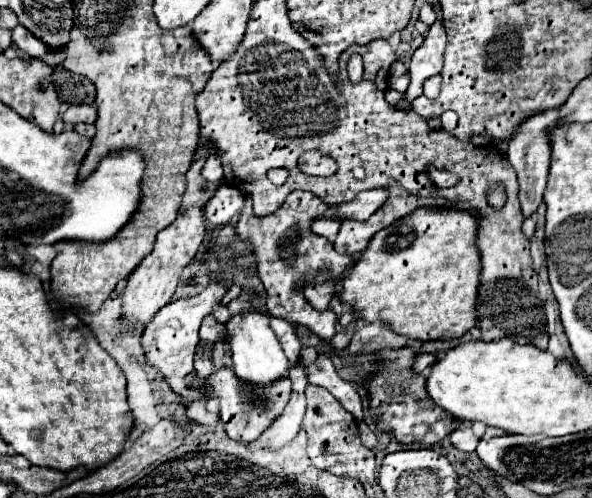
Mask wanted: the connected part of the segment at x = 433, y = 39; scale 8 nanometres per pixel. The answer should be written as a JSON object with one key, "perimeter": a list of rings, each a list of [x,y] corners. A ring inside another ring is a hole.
{"perimeter":[[[435,21],[429,29],[423,45],[413,53],[409,65],[410,83],[405,93],[407,101],[413,101],[423,94],[423,81],[437,75],[443,67],[443,51],[445,51],[447,35],[441,21]]]}

